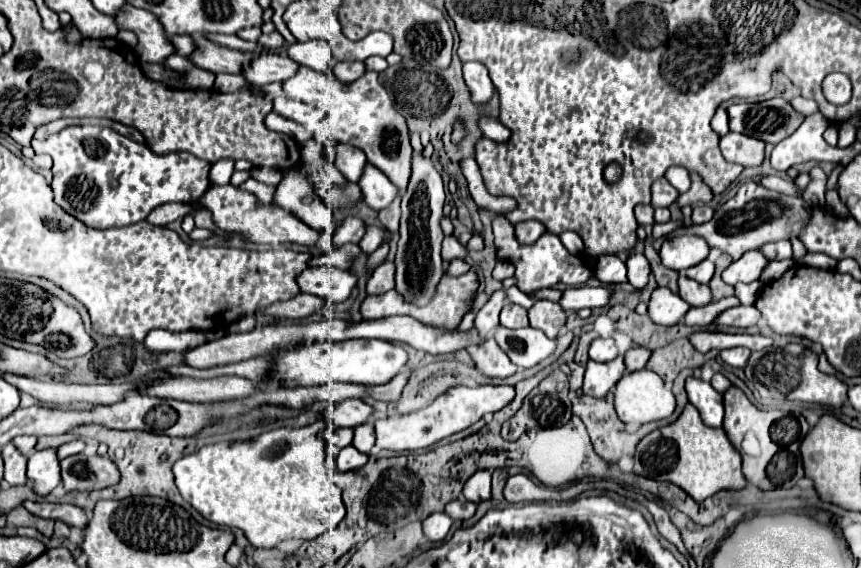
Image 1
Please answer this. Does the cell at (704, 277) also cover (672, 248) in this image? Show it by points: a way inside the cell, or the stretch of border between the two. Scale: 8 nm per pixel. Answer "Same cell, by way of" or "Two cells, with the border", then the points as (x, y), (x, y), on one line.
Two cells, with the border (684, 272), (685, 269), (689, 269), (689, 267), (694, 267), (695, 265), (702, 263), (706, 258), (711, 257)

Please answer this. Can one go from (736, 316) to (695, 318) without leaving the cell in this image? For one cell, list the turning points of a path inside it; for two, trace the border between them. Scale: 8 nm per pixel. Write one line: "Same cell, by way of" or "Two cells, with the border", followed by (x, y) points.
Two cells, with the border (712, 323), (717, 318), (717, 315), (720, 315), (723, 311), (726, 311), (731, 307), (736, 307), (740, 304)

